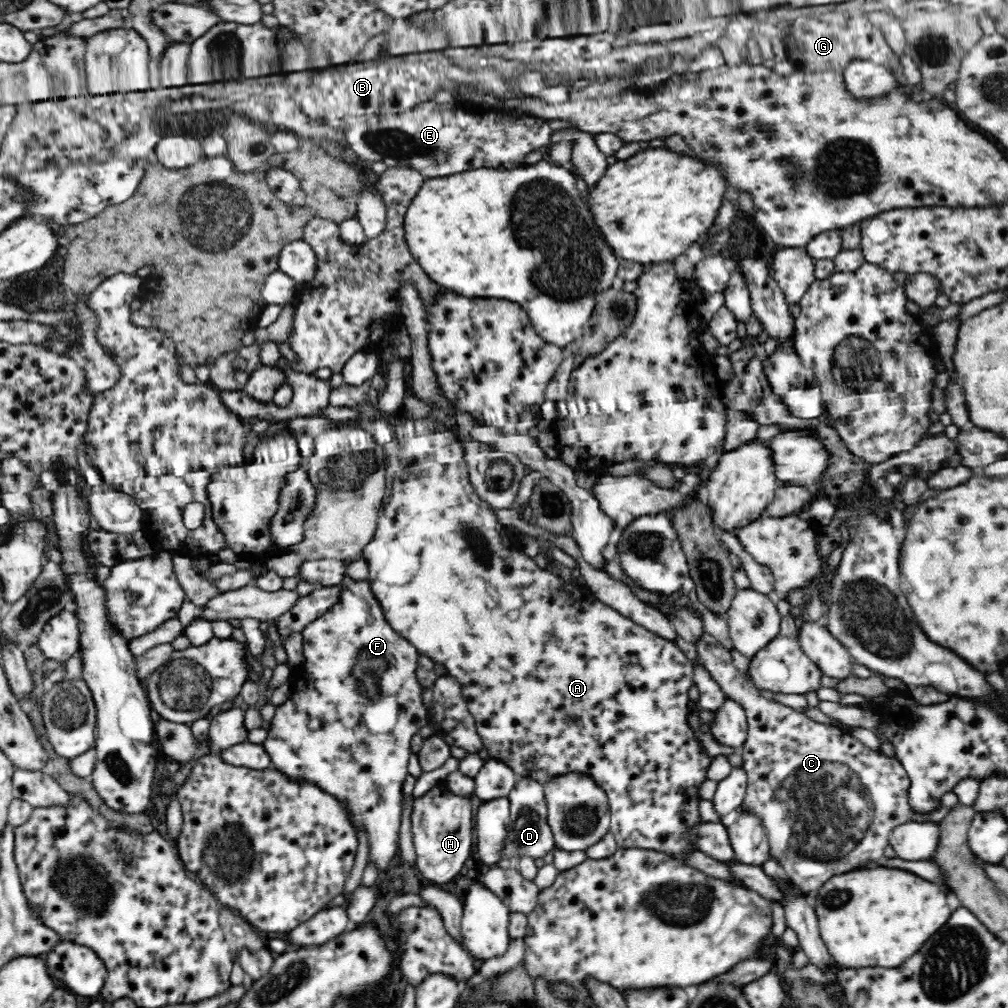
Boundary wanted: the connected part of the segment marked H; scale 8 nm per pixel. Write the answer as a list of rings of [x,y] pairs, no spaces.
[[[438,782],[426,794],[414,800],[412,808],[412,835],[416,847],[418,870],[424,878],[438,882],[450,882],[456,878],[474,848],[474,814],[472,802],[465,796],[457,796],[450,791],[446,782]]]

